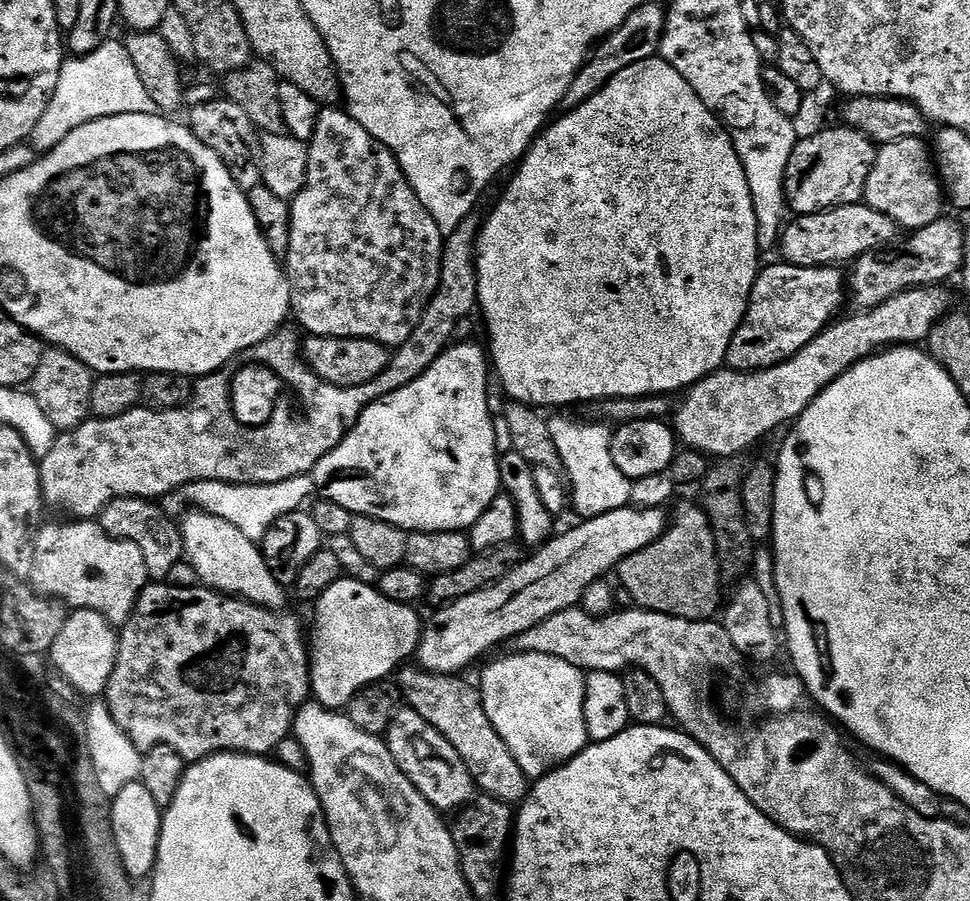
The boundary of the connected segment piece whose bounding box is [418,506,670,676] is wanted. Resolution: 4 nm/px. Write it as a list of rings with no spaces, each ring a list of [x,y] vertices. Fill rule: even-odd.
[[[626,507],[619,508],[618,510],[610,510],[610,514],[598,514],[597,516],[590,516],[581,519],[580,524],[576,524],[573,528],[568,528],[564,533],[553,535],[552,539],[546,544],[540,545],[539,548],[535,549],[531,553],[532,557],[521,559],[520,565],[514,570],[510,570],[510,574],[506,574],[506,578],[502,578],[498,582],[494,582],[490,586],[486,586],[486,590],[478,590],[478,594],[470,594],[470,598],[458,598],[458,602],[446,605],[445,608],[433,611],[431,614],[432,621],[425,623],[422,628],[422,635],[420,638],[420,647],[418,649],[418,664],[419,667],[423,668],[425,672],[436,672],[439,676],[455,676],[463,673],[463,668],[468,668],[472,663],[475,662],[479,656],[487,654],[491,648],[496,648],[499,644],[515,641],[518,634],[522,634],[526,630],[530,630],[534,626],[538,626],[538,622],[546,622],[546,618],[550,618],[554,614],[559,612],[565,612],[568,608],[575,608],[581,603],[586,594],[586,586],[603,581],[604,576],[608,571],[619,569],[620,563],[626,558],[630,558],[630,554],[638,554],[638,550],[646,550],[646,546],[650,546],[656,541],[663,532],[666,531],[670,523],[670,516],[667,511],[663,508],[634,508]]]

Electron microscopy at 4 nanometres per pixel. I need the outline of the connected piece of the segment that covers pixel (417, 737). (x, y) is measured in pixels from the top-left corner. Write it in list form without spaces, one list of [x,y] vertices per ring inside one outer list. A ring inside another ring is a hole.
[[[407,706],[397,707],[386,733],[386,743],[394,762],[398,762],[398,770],[402,770],[402,774],[406,774],[406,778],[410,778],[410,782],[414,782],[414,786],[420,791],[422,798],[426,798],[426,802],[430,802],[430,806],[437,808],[440,813],[449,814],[448,812],[452,811],[455,813],[473,803],[478,789],[472,783],[471,770],[458,754],[458,750],[454,750],[454,746],[450,746],[450,742],[446,742],[446,738],[442,738],[442,734],[438,734],[438,730],[434,730],[434,726],[430,726],[430,722],[426,722],[426,718],[422,718],[422,714],[418,714]]]

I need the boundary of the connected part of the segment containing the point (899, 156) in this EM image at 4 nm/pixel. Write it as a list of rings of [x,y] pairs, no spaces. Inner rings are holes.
[[[906,138],[902,142],[890,142],[877,151],[874,170],[870,170],[870,178],[866,178],[866,190],[863,203],[869,204],[878,214],[886,214],[901,229],[915,230],[922,226],[930,226],[930,222],[941,219],[943,208],[946,208],[946,197],[940,183],[934,163],[933,153],[924,145],[923,139]]]

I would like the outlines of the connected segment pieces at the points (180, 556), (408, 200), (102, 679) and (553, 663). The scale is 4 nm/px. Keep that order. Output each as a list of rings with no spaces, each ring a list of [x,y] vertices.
[[[118,498],[100,511],[98,523],[107,536],[132,542],[138,546],[138,550],[142,550],[149,581],[167,581],[171,577],[168,575],[175,570],[176,563],[185,559],[184,540],[180,537],[177,521],[159,503],[138,498]]]
[[[328,106],[321,111],[318,126],[308,144],[308,165],[306,166],[306,186],[290,202],[290,250],[286,257],[286,275],[292,291],[291,315],[295,323],[305,328],[308,336],[337,336],[338,338],[366,338],[377,340],[379,344],[399,346],[414,334],[414,326],[422,318],[426,306],[432,300],[436,287],[440,284],[440,263],[444,253],[444,235],[438,230],[438,222],[430,218],[430,210],[418,202],[418,194],[410,186],[402,166],[394,154],[378,138],[374,138],[347,110],[340,106]]]
[[[73,611],[52,647],[50,659],[56,667],[53,669],[64,676],[66,682],[76,688],[81,697],[99,697],[108,687],[108,679],[114,670],[117,639],[113,625],[108,624],[106,618],[102,618],[97,612]]]
[[[513,651],[512,656],[504,656],[501,660],[496,660],[478,679],[478,687],[480,689],[480,697],[484,703],[486,710],[486,718],[490,718],[490,722],[494,726],[494,730],[498,730],[498,734],[502,738],[502,742],[506,742],[506,746],[510,750],[510,754],[514,754],[514,762],[518,762],[518,766],[522,766],[525,776],[529,778],[539,778],[551,771],[553,766],[559,766],[565,760],[573,760],[583,748],[587,748],[590,741],[588,739],[588,731],[586,730],[586,714],[584,713],[584,703],[586,702],[586,676],[581,668],[574,666],[570,662],[562,662],[562,658],[554,658],[548,654],[534,654],[533,652]]]

